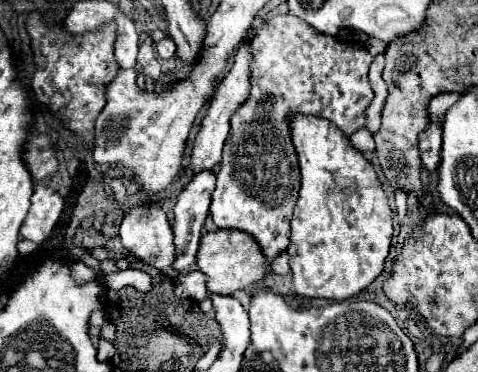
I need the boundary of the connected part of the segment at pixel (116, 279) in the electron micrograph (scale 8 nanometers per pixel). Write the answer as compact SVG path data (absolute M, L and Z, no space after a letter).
M128 268L106 275L105 287L108 289L119 290L129 285L141 292L141 271Z

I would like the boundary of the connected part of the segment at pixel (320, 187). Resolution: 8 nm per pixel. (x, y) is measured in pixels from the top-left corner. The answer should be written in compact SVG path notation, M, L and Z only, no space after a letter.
M295 115L291 121L291 135L301 167L301 191L291 219L291 245L287 249L295 291L301 297L355 297L381 275L385 257L389 255L393 215L387 195L373 165L351 145L349 137L343 135L335 123L315 115Z

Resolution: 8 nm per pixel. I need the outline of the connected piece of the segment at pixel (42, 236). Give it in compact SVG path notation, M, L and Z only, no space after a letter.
M35 185L31 195L29 213L21 225L21 237L29 241L45 241L59 221L63 199L57 191L45 185Z

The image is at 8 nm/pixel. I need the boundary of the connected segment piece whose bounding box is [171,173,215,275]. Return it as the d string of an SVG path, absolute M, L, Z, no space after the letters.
M199 173L191 179L191 183L179 193L177 203L175 203L175 223L173 223L173 235L175 235L175 261L173 269L181 275L187 273L189 267L195 263L195 253L199 247L201 239L201 227L205 223L205 217L209 213L209 203L211 203L211 193L215 189L215 175L213 173Z

